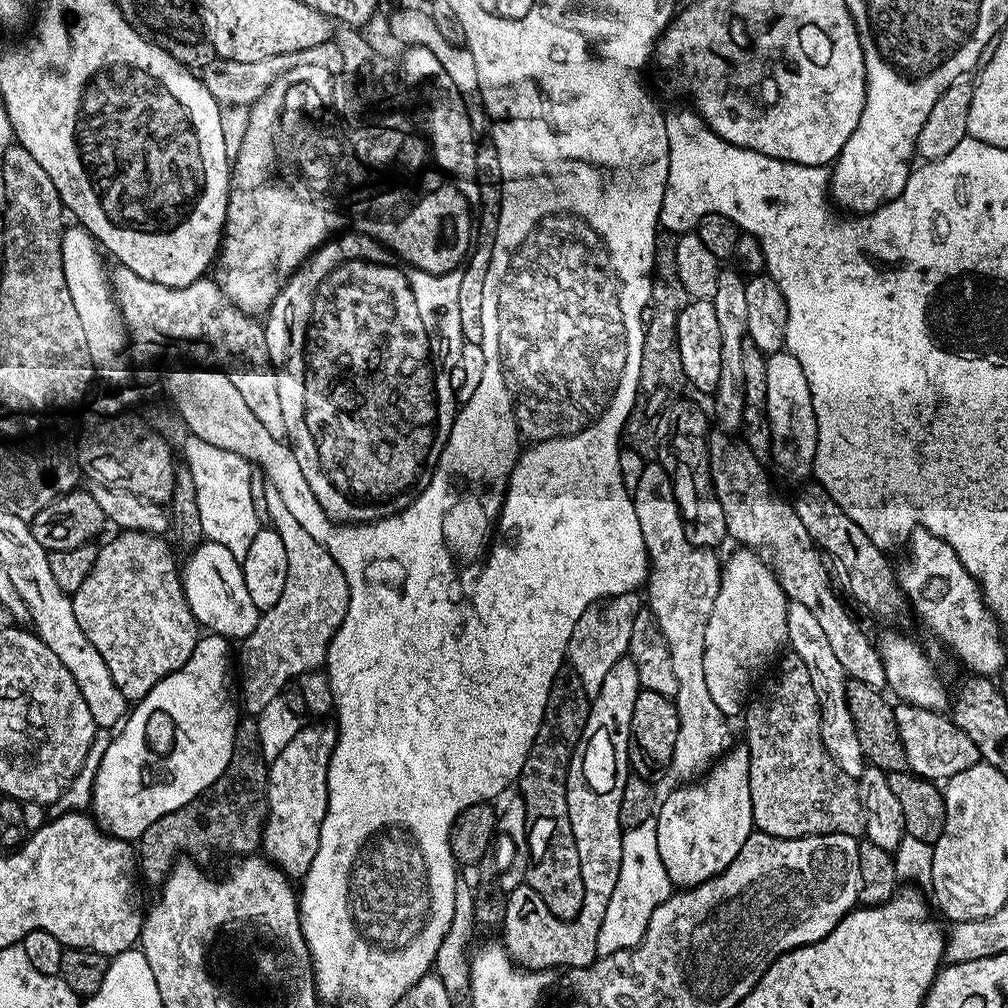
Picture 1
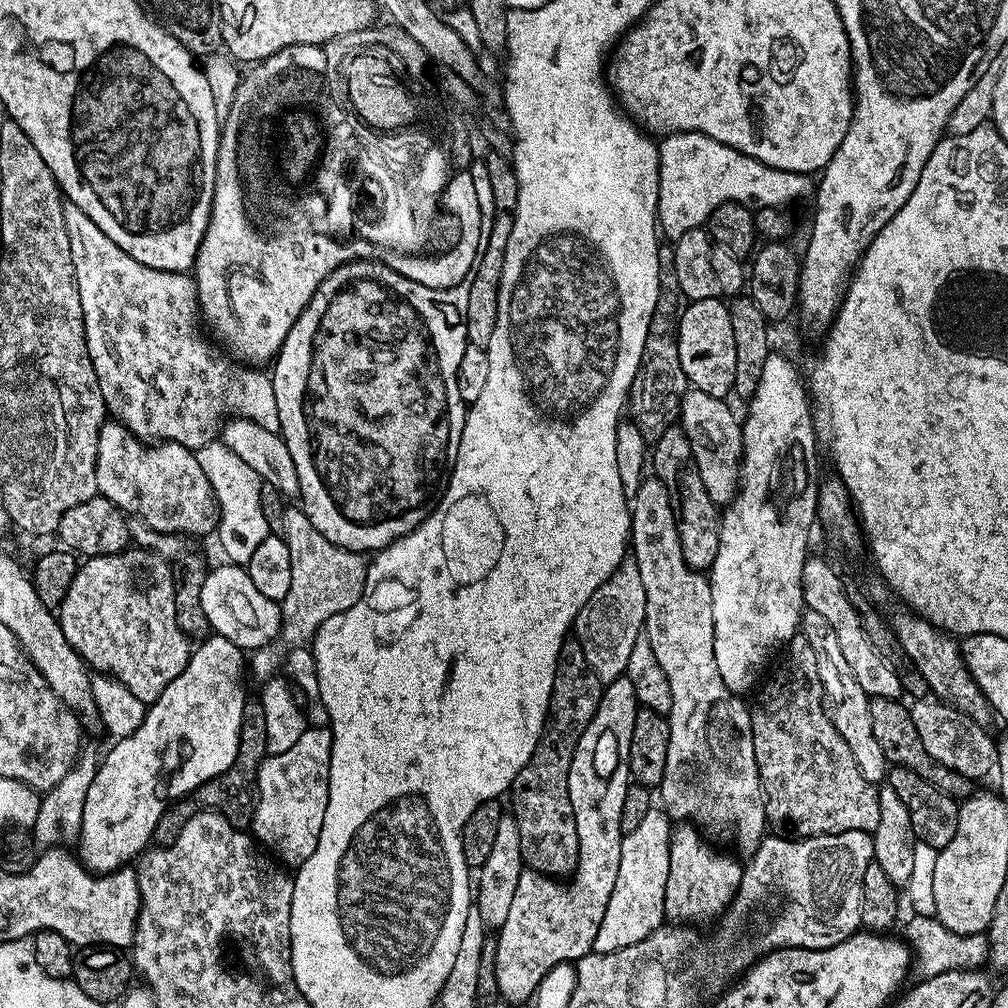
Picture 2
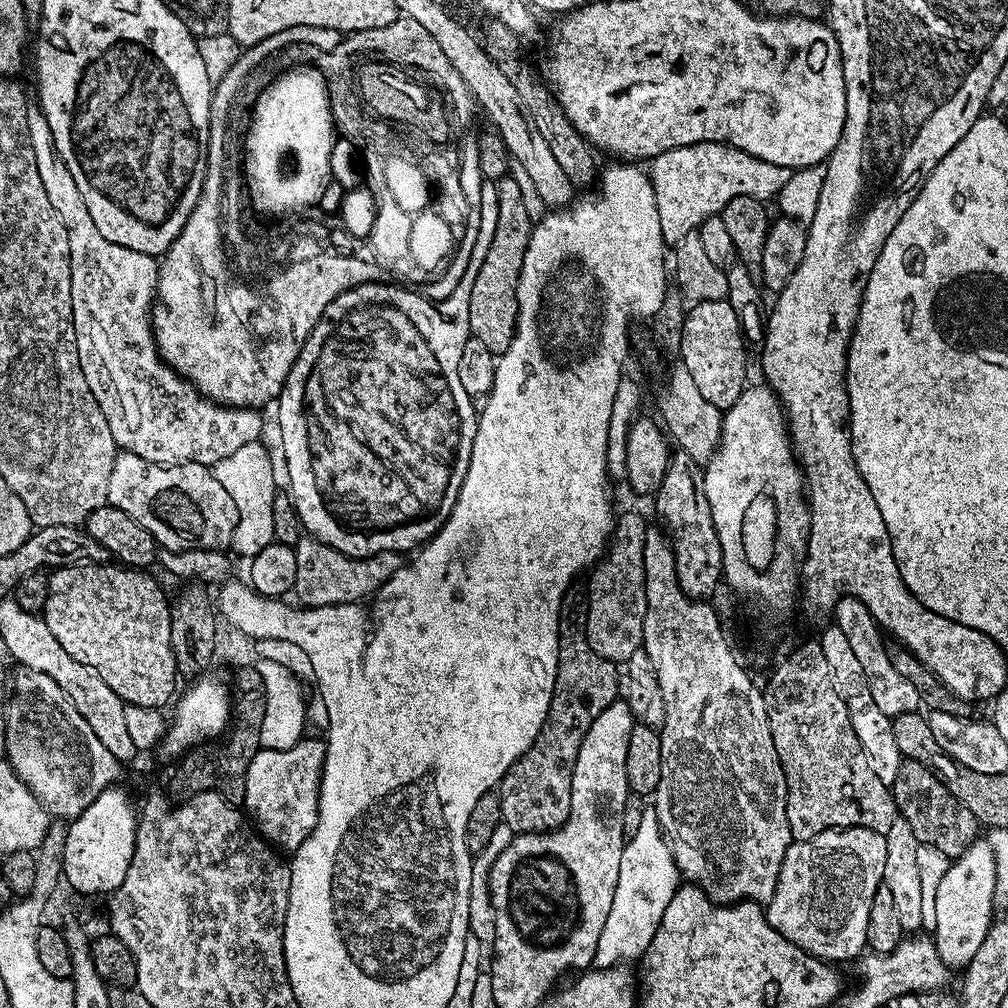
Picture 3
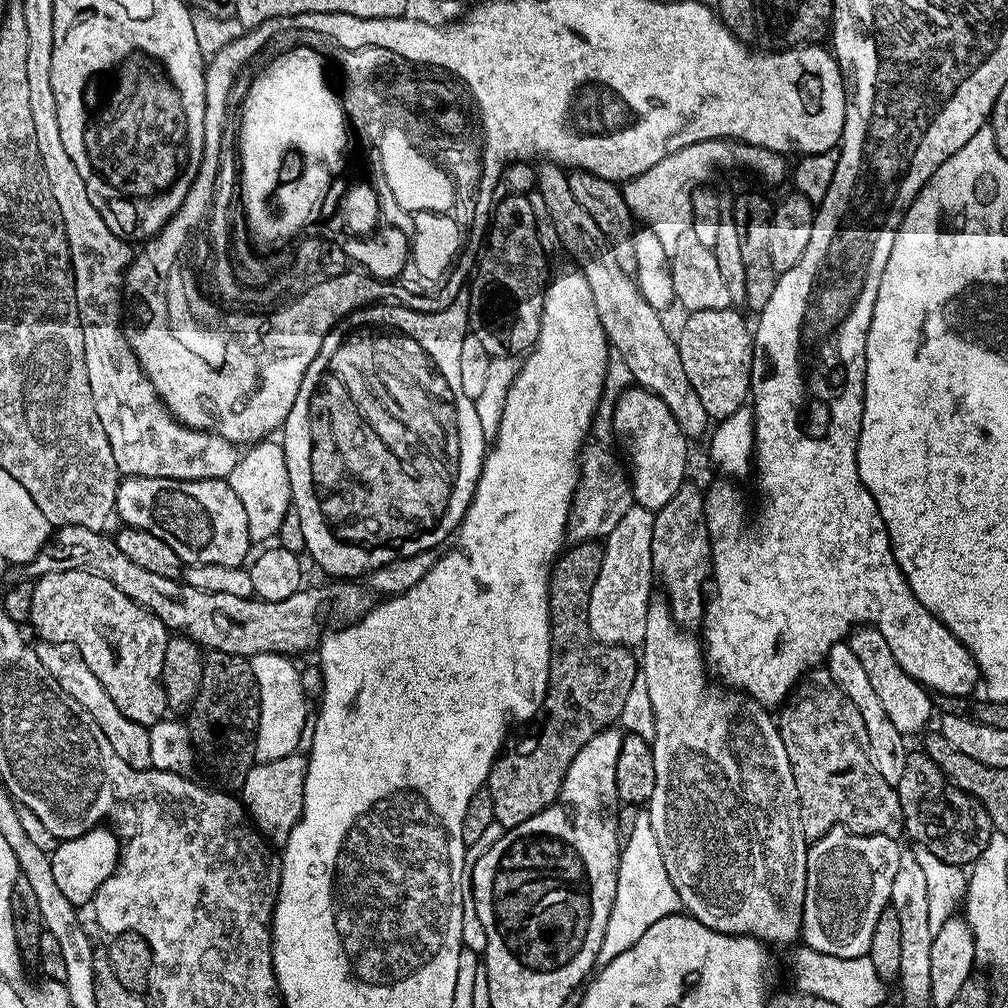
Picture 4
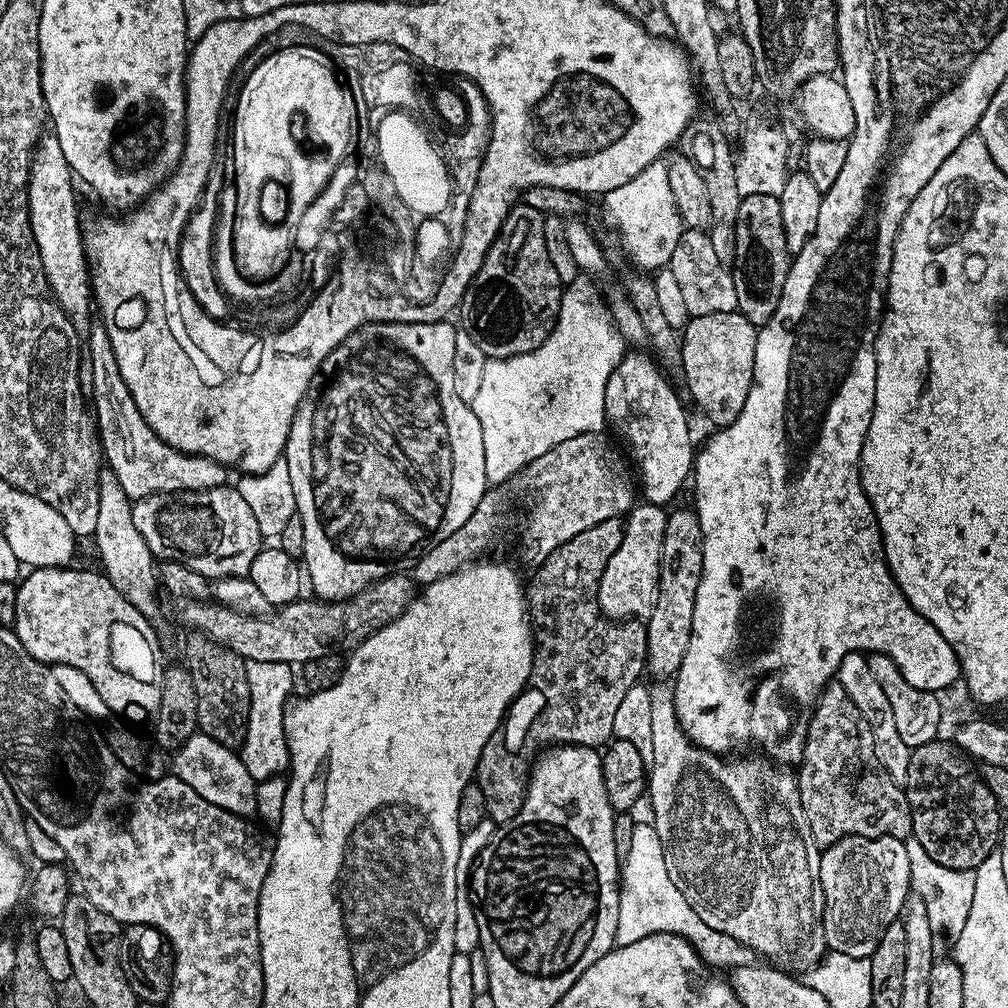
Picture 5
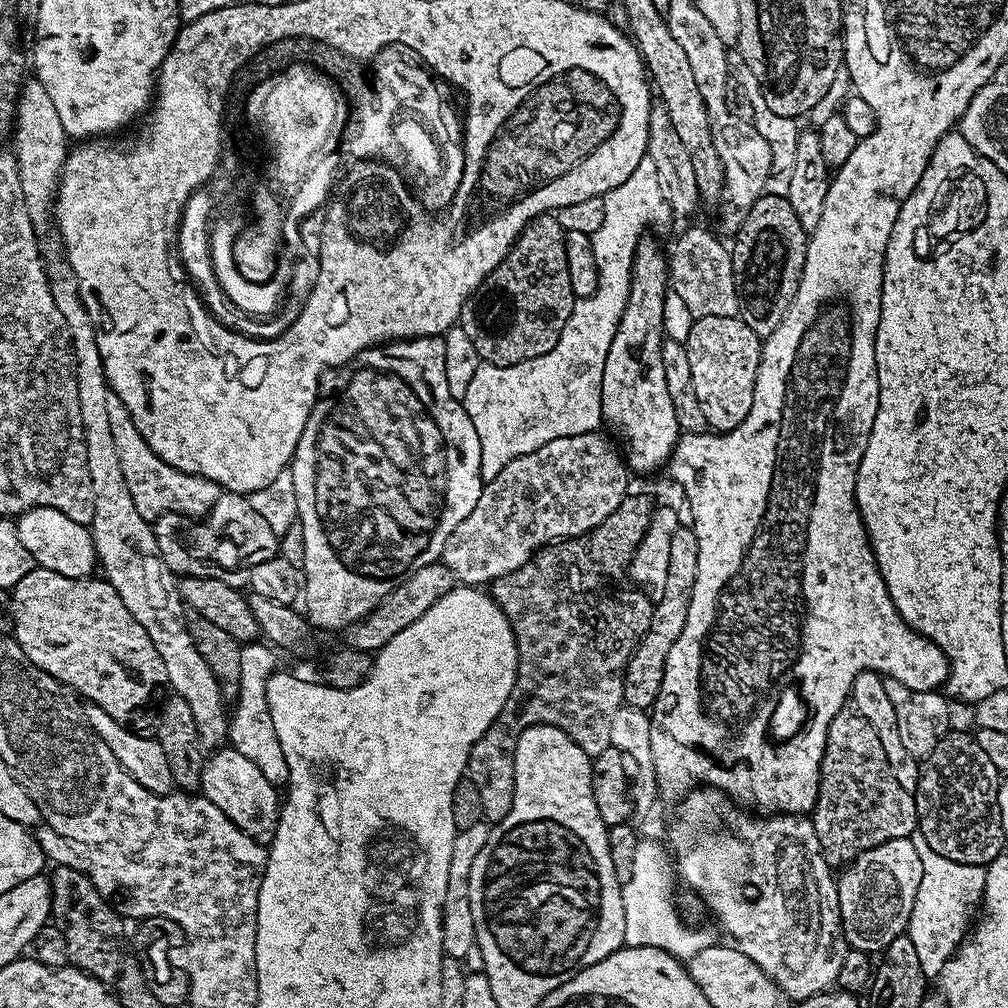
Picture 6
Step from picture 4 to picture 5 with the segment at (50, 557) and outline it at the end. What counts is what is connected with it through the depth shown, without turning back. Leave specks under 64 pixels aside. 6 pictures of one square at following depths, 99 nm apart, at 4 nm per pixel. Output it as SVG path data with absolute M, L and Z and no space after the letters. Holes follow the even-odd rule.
M393 574L376 580L368 587L362 589L356 596L348 600L321 600L319 598L299 598L291 604L283 607L277 607L269 616L247 616L246 613L239 613L238 610L232 610L222 603L207 600L189 600L181 603L180 620L185 625L185 629L201 632L214 642L226 646L228 650L234 650L244 661L253 660L254 662L282 662L293 666L301 666L310 662L314 658L322 658L323 655L339 653L342 648L351 650L358 647L359 644L370 634L382 630L394 618L398 618L408 607L410 602L417 595L418 588L411 575Z

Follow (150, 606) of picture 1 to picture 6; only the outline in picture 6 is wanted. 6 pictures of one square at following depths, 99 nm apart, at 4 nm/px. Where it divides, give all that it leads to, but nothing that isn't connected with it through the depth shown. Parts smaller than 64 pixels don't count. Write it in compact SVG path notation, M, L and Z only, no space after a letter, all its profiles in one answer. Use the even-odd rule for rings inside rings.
M32 567L11 589L16 627L14 638L34 666L46 670L46 674L60 681L64 687L72 689L77 696L106 710L106 714L110 714L110 718L119 724L140 724L148 708L157 703L156 708L169 695L166 666L162 666L162 658L158 650L154 650L154 642L150 642L146 630L142 630L134 614L126 610L126 602L118 598L118 590L114 590L107 579L96 579L66 578L54 570Z

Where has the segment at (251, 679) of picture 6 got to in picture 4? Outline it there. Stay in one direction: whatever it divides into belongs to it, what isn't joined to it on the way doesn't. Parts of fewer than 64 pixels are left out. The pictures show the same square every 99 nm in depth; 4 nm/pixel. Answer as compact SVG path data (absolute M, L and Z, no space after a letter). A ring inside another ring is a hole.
M263 652L251 657L256 685L260 691L260 713L256 731L257 761L266 763L274 759L286 758L300 747L304 736L304 723L308 720L309 701L305 699L301 682L301 669L291 664L283 652Z

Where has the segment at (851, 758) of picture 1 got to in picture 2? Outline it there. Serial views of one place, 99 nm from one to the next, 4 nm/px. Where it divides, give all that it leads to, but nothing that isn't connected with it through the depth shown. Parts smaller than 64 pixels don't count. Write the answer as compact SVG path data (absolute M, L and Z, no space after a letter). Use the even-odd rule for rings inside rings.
M805 611L802 617L802 634L808 639L810 646L814 646L814 658L818 658L818 674L824 687L824 699L832 724L850 748L850 754L854 756L862 778L879 785L887 777L890 765L882 754L882 746L878 746L874 739L874 730L870 726L869 696L862 690L862 686L858 686L854 674L850 674L850 666L842 655L842 649L838 647L838 637L834 635L830 622L822 618L822 614Z

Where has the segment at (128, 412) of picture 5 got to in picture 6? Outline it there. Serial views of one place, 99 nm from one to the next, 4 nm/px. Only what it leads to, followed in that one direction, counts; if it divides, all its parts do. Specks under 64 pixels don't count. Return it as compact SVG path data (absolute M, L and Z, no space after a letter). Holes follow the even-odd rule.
M109 391L106 403L110 417L110 435L114 437L114 447L118 450L118 462L122 462L122 475L126 477L126 487L130 490L130 498L134 498L134 506L138 506L138 514L142 514L142 518L146 518L149 522L154 522L162 514L171 512L193 518L207 516L222 494L220 484L212 482L210 478L174 470L174 466L162 462L162 458L158 458L158 454L154 454L154 450L150 450L150 446L146 446L146 438L142 438L142 434L138 434L138 426L134 426L134 418L130 418L130 410L126 410L126 406L122 406L122 398L118 398L118 394Z

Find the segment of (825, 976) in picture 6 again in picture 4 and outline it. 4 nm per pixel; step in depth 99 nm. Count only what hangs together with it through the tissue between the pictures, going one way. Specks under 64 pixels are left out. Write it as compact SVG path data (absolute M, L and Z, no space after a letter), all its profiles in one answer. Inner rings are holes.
M653 598L648 602L648 609L646 610L646 634L644 635L644 643L642 651L644 657L641 655L638 660L639 667L642 669L642 674L646 678L646 690L650 690L650 706L654 706L654 738L652 739L652 753L654 754L654 794L649 798L646 811L650 818L650 826L654 826L654 838L658 838L658 850L662 850L662 862L666 865L666 874L670 874L670 882L674 886L674 890L678 894L683 911L687 915L693 916L698 922L702 922L702 926L713 928L716 932L727 932L730 936L755 936L761 942L772 944L788 944L791 940L799 941L802 933L800 927L802 926L802 918L804 917L804 894L806 892L806 862L808 861L808 850L810 847L809 841L804 838L804 831L800 825L800 803L798 802L798 790L794 786L794 770L790 766L790 758L786 754L786 746L780 737L780 729L777 721L774 719L773 713L766 710L765 705L759 704L753 700L751 696L745 696L743 692L729 690L724 686L715 686L711 688L708 685L710 680L709 673L706 671L704 662L704 654L702 651L702 644L699 639L696 640L691 631L682 630L674 622L674 618L668 609L668 601L663 598Z

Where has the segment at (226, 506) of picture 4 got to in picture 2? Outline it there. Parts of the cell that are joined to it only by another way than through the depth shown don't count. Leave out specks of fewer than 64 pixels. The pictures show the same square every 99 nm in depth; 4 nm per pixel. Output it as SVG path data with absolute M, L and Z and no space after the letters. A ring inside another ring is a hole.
M105 422L100 427L96 451L96 491L115 504L123 513L144 520L145 524L160 532L175 532L187 538L215 533L218 523L216 495L193 449L169 440L149 446L139 436L119 422Z

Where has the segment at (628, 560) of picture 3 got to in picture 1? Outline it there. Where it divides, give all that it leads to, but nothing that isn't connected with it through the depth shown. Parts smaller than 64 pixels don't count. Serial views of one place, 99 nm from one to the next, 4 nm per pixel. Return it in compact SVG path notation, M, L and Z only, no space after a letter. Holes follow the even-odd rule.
M627 592L610 596L590 605L578 618L578 626L574 626L574 634L568 639L567 663L582 678L582 686L589 698L595 698L602 690L602 681L614 662L628 655L630 633L634 626L634 618L642 611L642 600L636 592Z

